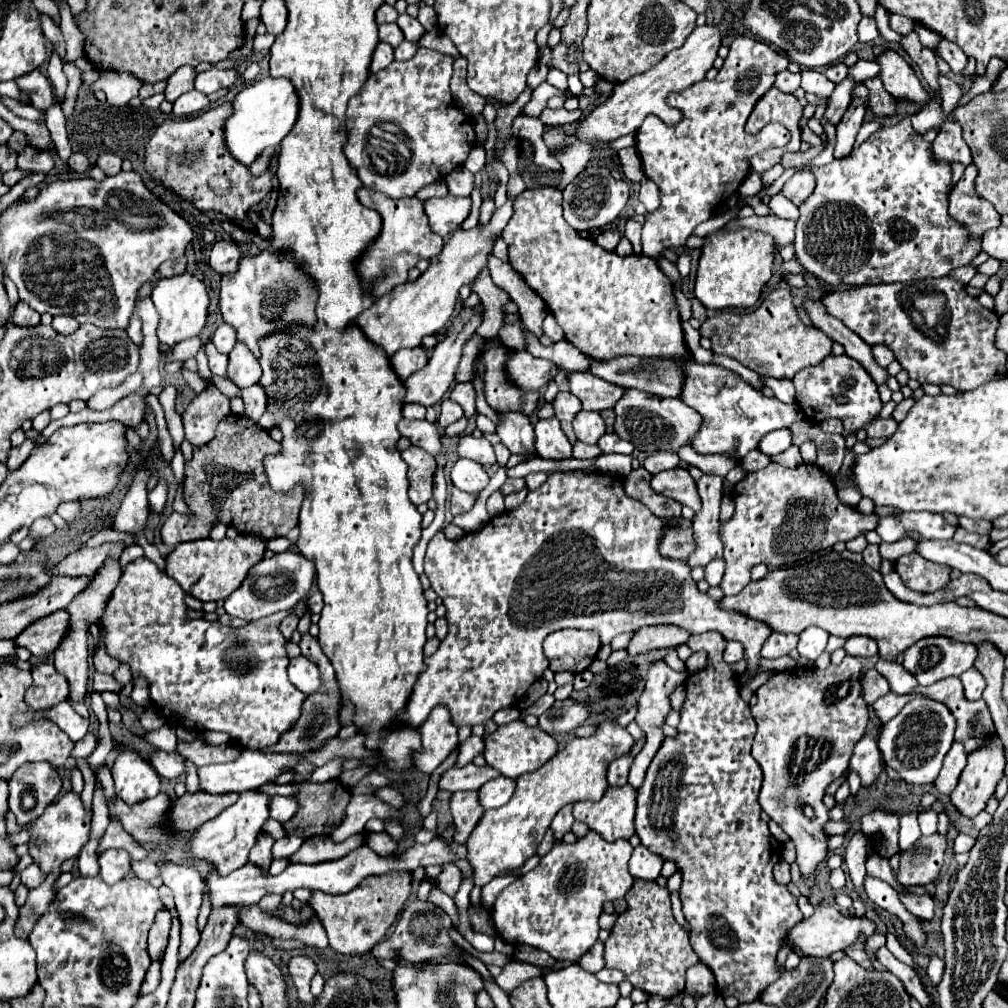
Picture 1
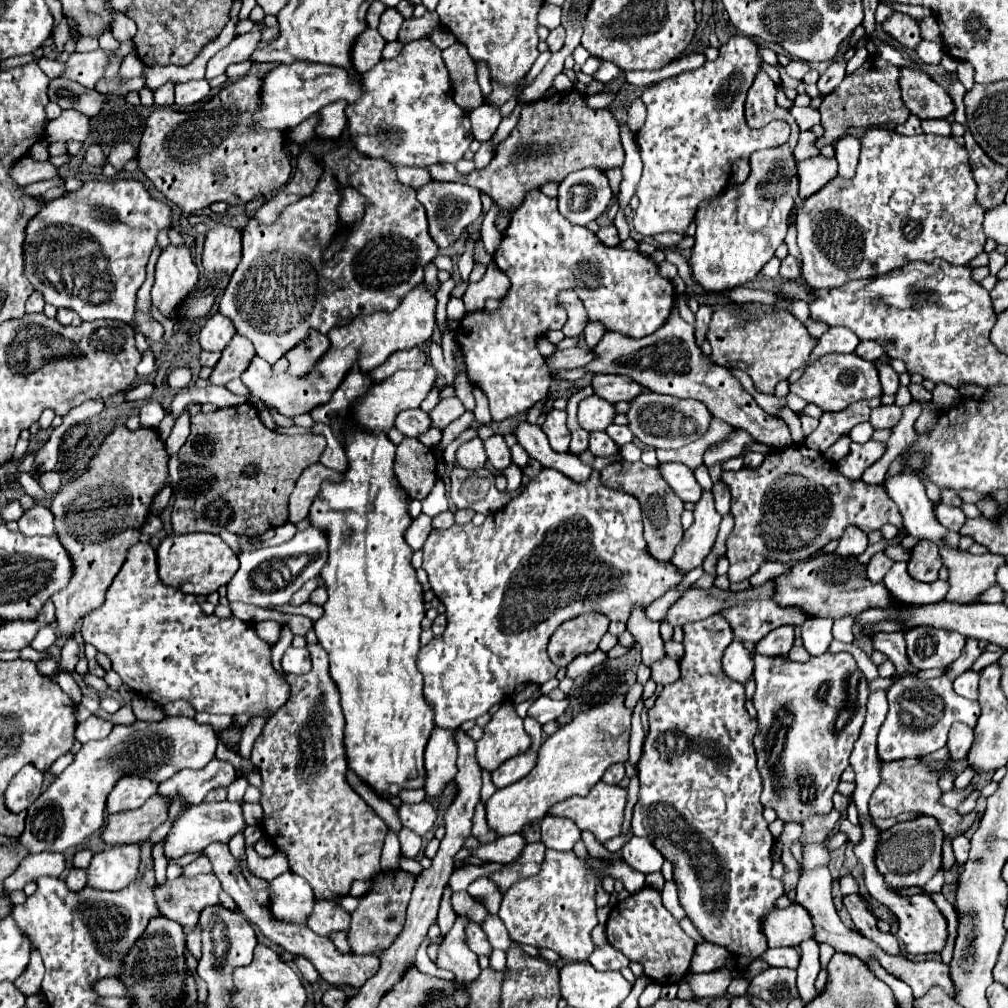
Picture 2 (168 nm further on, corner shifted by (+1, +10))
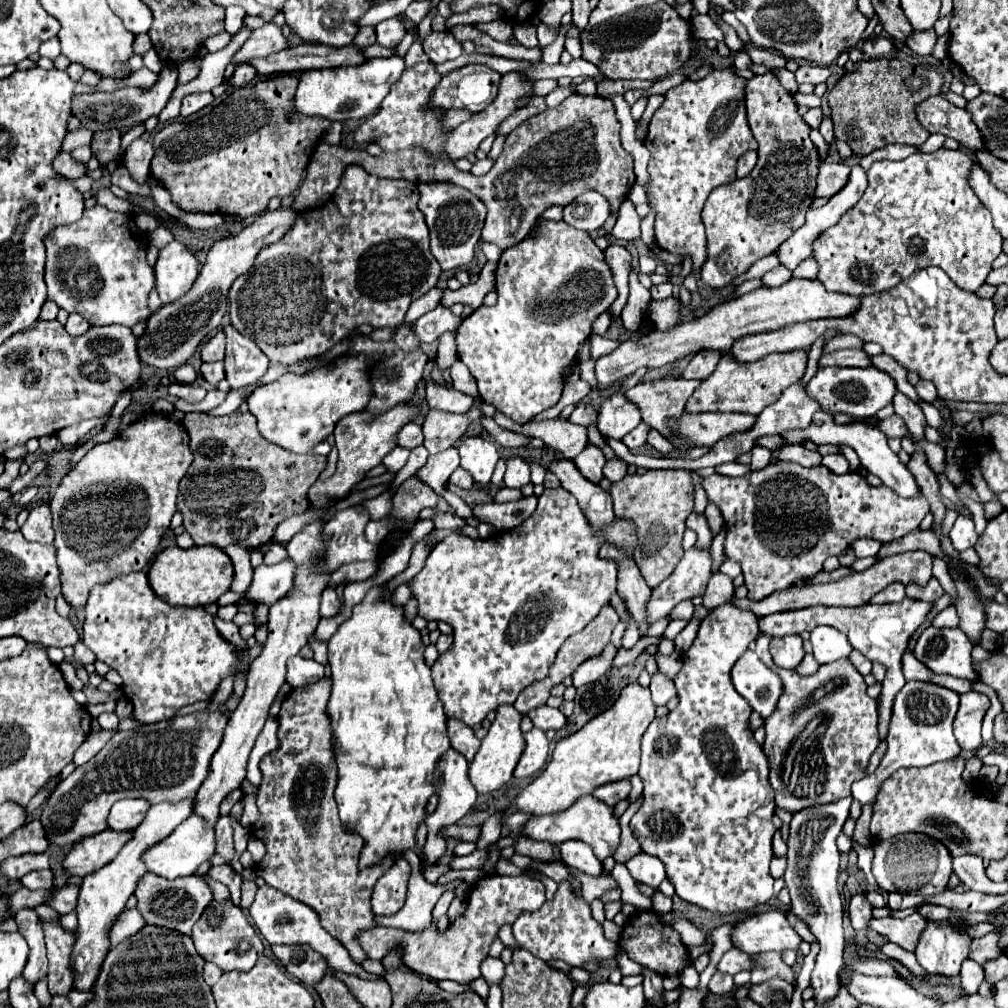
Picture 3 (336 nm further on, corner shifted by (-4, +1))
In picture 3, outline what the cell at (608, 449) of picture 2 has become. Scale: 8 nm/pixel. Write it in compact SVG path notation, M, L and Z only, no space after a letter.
M612 457L604 465L604 477L610 479L610 481L618 481L618 479L622 479L626 475L626 469L628 469L626 461L622 461L618 457Z

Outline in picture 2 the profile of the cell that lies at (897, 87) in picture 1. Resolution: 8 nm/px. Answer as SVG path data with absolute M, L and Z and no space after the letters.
M901 68L901 92L903 102L921 120L927 118L949 118L955 112L955 104L935 80L925 72Z

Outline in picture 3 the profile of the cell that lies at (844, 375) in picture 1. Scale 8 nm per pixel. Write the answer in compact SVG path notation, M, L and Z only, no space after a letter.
M820 367L818 373L812 377L812 381L806 387L808 397L816 399L820 403L822 411L828 411L828 415L852 415L852 417L874 417L878 409L892 403L892 397L896 393L894 379L886 375L884 371L876 367L868 369L856 369L856 367Z

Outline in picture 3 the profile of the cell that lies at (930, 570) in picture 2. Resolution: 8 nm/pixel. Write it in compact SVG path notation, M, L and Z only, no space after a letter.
M932 577L924 587L914 587L914 583L908 583L908 587L906 587L908 597L922 599L922 601L936 601L942 593L944 593L944 589L936 577Z

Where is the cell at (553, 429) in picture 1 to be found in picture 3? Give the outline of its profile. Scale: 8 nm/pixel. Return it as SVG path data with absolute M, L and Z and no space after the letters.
M498 410L493 419L499 426L510 431L542 439L548 447L562 453L564 459L574 459L588 443L586 429L582 425L574 425L566 419L548 419L548 421L540 421L540 423L521 425L513 422Z

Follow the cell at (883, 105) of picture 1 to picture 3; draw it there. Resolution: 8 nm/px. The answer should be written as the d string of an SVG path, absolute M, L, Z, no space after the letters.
M894 57L868 59L852 73L846 73L830 91L828 103L832 109L834 135L846 141L856 155L868 155L888 143L922 145L928 131L916 121L916 105L930 95L940 95L944 77L922 65L912 65Z

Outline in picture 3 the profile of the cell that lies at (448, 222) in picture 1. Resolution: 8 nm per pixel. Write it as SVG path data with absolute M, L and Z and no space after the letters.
M422 183L418 209L426 217L430 229L430 251L438 259L442 271L450 271L468 265L474 257L474 247L480 241L480 233L486 219L486 207L470 191L452 183Z

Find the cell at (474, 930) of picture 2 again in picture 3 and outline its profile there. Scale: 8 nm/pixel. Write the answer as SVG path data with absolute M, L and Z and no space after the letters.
M488 955L488 959L482 963L482 977L488 981L488 985L500 983L504 977L504 963L498 957Z

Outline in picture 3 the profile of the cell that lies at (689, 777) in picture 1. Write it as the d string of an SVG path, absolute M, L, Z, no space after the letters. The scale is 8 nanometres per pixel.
M720 605L698 629L692 647L684 653L682 671L676 675L678 707L664 717L656 717L642 737L640 779L644 781L644 803L632 817L630 827L640 837L654 843L640 843L644 853L656 855L666 865L676 895L712 913L730 915L768 903L774 893L774 877L770 875L772 853L772 815L774 795L768 781L768 759L750 731L748 701L740 697L730 681L730 669L748 645L758 637L758 617L750 611Z

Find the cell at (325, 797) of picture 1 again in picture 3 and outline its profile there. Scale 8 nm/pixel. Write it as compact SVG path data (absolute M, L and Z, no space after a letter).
M322 677L308 687L292 689L290 699L286 697L280 707L280 747L266 753L260 761L264 775L256 797L260 817L252 835L264 841L266 855L256 865L256 875L270 887L310 905L320 915L322 927L344 943L356 963L362 963L366 955L354 941L354 935L360 929L374 927L370 895L376 881L396 863L396 857L386 855L380 863L360 869L358 857L364 839L338 817L334 801L336 755L332 755L332 723L326 711L330 691L330 677Z

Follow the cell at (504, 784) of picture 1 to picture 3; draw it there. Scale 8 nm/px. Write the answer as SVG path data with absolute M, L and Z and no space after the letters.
M532 729L524 733L524 739L526 739L526 749L514 771L516 779L526 779L526 777L536 775L548 759L548 739L544 731Z

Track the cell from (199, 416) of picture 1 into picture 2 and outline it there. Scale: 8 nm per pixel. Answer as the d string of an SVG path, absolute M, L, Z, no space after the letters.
M235 334L231 338L231 342L227 344L227 348L221 352L221 358L215 364L209 382L211 384L227 384L229 380L239 378L247 370L247 366L251 364L253 358L255 358L253 344L245 336Z

